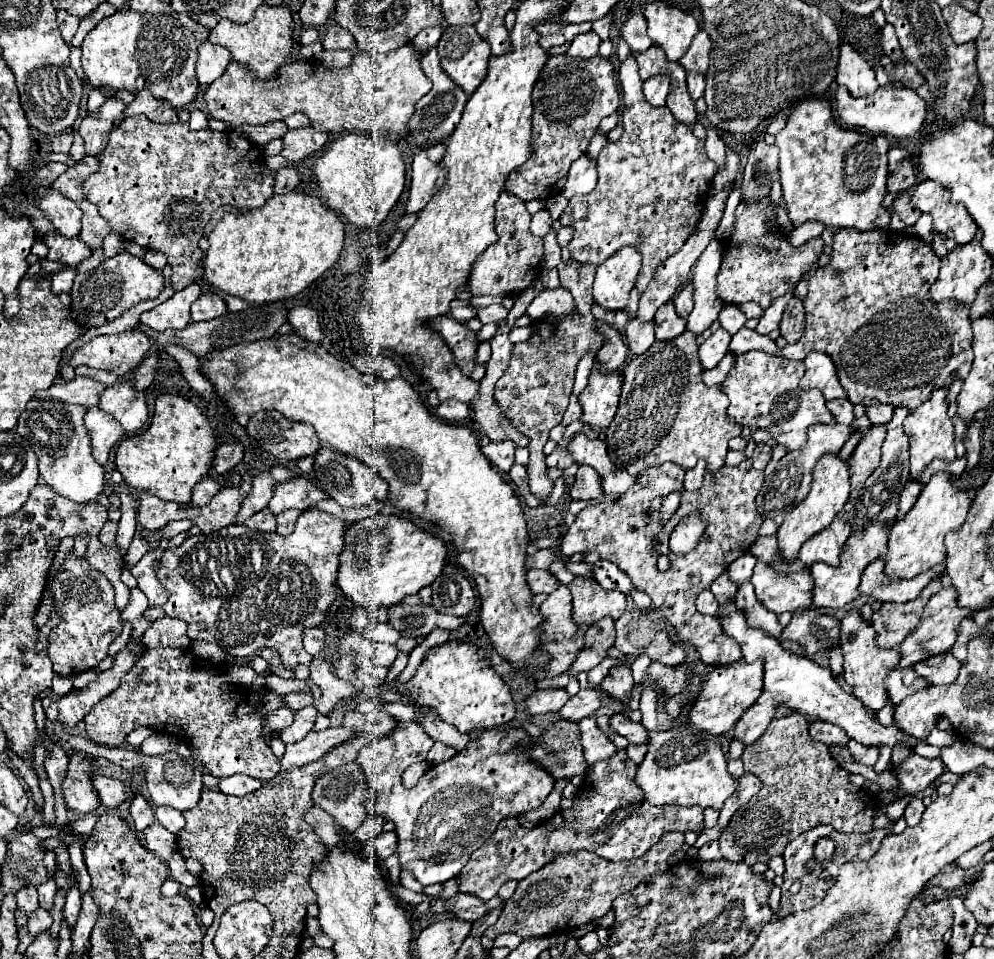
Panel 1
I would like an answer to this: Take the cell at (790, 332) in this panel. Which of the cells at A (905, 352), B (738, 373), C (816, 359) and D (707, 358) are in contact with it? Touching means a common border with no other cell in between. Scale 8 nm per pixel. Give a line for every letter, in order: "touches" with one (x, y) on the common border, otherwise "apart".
A: touches (805, 324)
B: apart
C: apart
D: apart

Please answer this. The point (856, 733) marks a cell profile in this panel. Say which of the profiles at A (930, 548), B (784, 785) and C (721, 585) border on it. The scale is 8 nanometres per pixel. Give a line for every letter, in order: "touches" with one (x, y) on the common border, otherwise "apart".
A: apart
B: touches (801, 714)
C: touches (727, 601)

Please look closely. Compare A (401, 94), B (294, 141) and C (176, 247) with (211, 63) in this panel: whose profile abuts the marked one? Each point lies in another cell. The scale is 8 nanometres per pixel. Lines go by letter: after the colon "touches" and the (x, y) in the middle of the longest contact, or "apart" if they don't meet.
A: touches (222, 74)
B: apart
C: apart

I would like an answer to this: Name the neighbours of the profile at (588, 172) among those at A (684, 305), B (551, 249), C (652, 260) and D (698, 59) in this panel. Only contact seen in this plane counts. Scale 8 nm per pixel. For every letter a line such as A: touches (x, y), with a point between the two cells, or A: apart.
A: apart
B: apart
C: touches (595, 185)
D: apart

